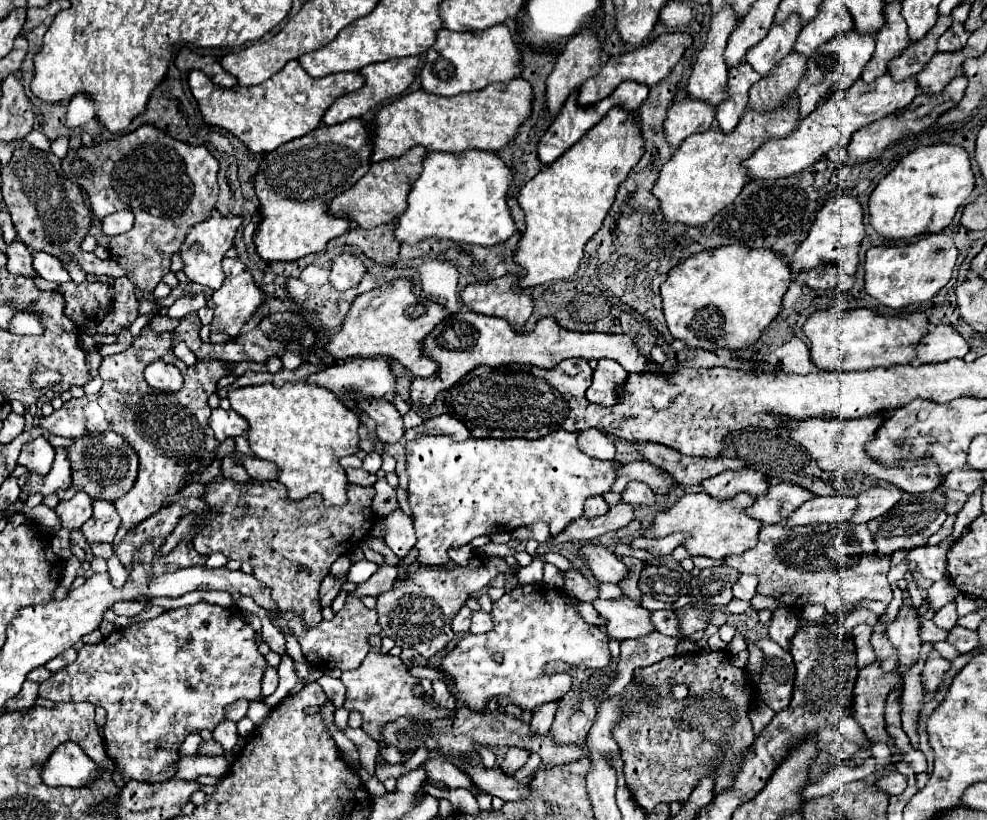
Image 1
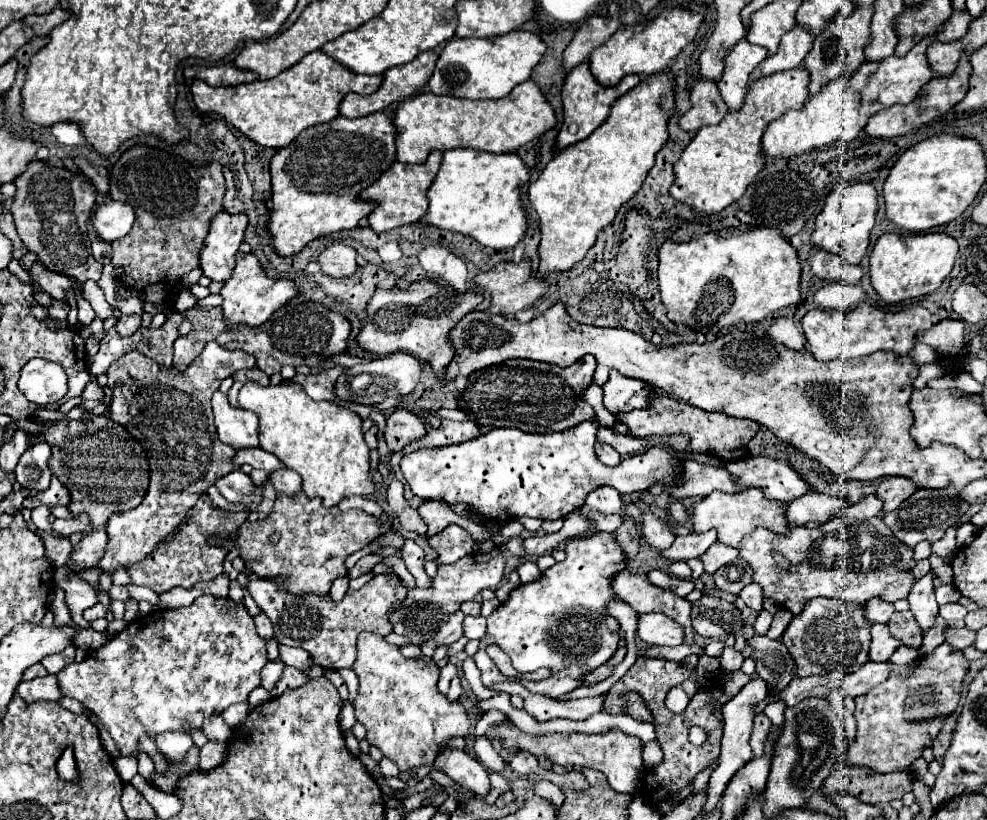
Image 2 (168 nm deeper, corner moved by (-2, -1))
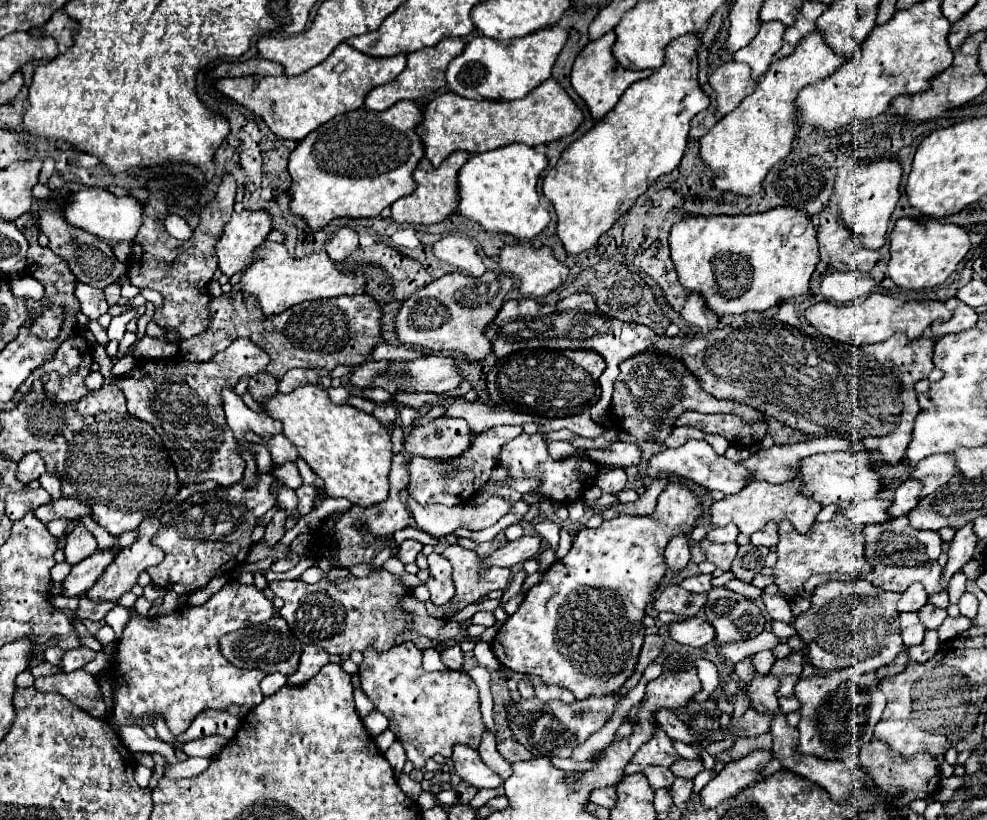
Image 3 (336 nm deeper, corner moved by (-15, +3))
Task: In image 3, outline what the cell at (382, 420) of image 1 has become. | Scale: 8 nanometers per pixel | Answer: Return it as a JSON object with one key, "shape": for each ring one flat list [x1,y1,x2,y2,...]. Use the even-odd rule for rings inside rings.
{"shape":[[442,416,426,426,412,428,404,438,404,450,412,456,452,460,462,456,472,444,474,432,466,420]]}

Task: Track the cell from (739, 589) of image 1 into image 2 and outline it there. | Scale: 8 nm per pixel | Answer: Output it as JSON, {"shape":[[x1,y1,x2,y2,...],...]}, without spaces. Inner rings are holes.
{"shape":[[749,584,745,586,741,592,739,592,739,598,755,612,761,612,763,608,763,592,761,592,761,586,759,584]]}

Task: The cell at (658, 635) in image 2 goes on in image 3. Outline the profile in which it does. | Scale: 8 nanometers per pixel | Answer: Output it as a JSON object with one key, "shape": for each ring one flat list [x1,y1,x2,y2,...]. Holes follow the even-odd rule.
{"shape":[[690,618,686,622,676,622,670,626,670,636,684,644,684,646,692,646,692,648,702,648,708,642,714,640,714,628,712,624,708,624,704,618]]}

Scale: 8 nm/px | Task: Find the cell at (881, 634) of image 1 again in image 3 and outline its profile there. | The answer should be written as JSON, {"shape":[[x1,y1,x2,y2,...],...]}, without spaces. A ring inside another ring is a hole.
{"shape":[[926,604,926,606,918,612,918,616,920,616,920,620,924,622,924,626,926,626,928,630,936,630,936,628,944,622,944,618,946,618,948,614,946,614,946,610,936,608,934,604]]}

